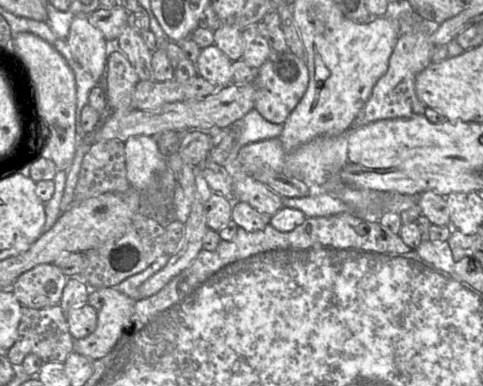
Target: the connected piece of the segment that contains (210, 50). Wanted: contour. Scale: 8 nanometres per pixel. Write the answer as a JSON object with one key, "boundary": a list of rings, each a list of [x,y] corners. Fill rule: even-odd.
{"boundary":[[[215,44],[202,49],[196,62],[198,76],[218,87],[232,83],[231,65],[232,61]]]}

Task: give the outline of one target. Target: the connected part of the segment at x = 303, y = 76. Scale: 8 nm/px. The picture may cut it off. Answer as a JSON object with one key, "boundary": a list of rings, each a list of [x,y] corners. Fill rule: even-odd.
{"boundary":[[[290,50],[271,51],[265,63],[257,70],[253,83],[256,87],[255,109],[269,122],[284,124],[304,96],[309,84],[309,71],[304,60]]]}

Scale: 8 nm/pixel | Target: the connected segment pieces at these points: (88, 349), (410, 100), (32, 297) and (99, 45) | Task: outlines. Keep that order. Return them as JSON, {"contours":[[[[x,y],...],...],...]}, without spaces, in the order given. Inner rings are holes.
{"contours":[[[[113,287],[91,290],[98,290],[103,306],[98,311],[96,329],[87,337],[74,341],[74,352],[95,361],[106,356],[118,343],[118,336],[133,313],[135,300]]],[[[431,30],[400,34],[389,58],[386,73],[374,85],[369,99],[354,119],[351,128],[359,128],[379,120],[409,119],[424,114],[425,106],[417,97],[415,80],[431,63],[435,45],[430,39],[430,34]]],[[[53,263],[39,264],[18,276],[12,293],[22,307],[48,308],[59,305],[67,280]]],[[[88,16],[73,18],[66,41],[74,60],[96,81],[101,81],[106,72],[106,39],[90,24]]]]}

